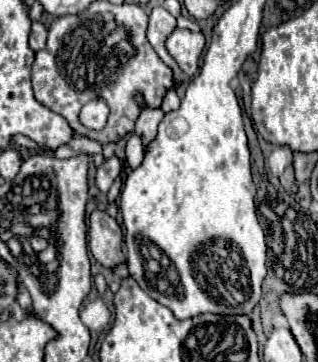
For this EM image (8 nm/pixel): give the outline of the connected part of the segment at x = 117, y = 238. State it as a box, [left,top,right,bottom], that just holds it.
[89,209,125,267]

